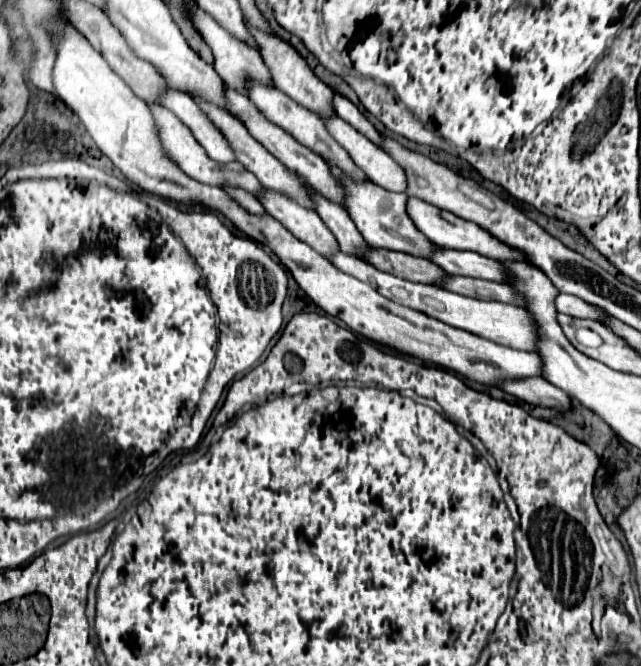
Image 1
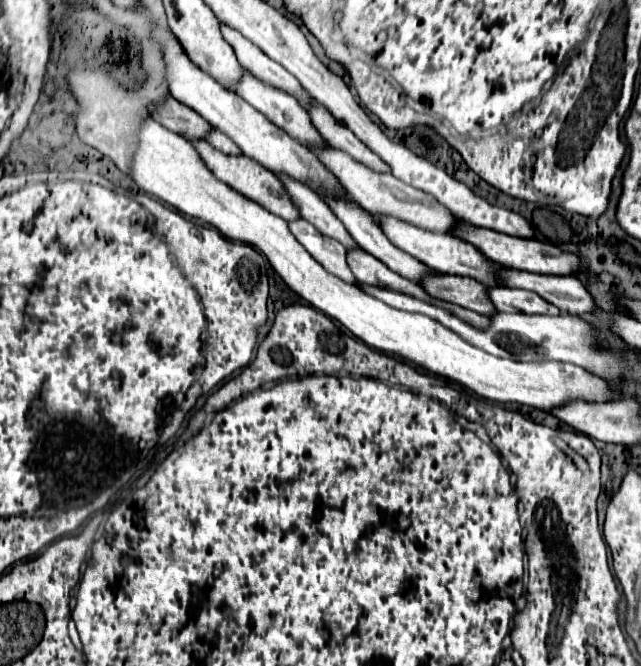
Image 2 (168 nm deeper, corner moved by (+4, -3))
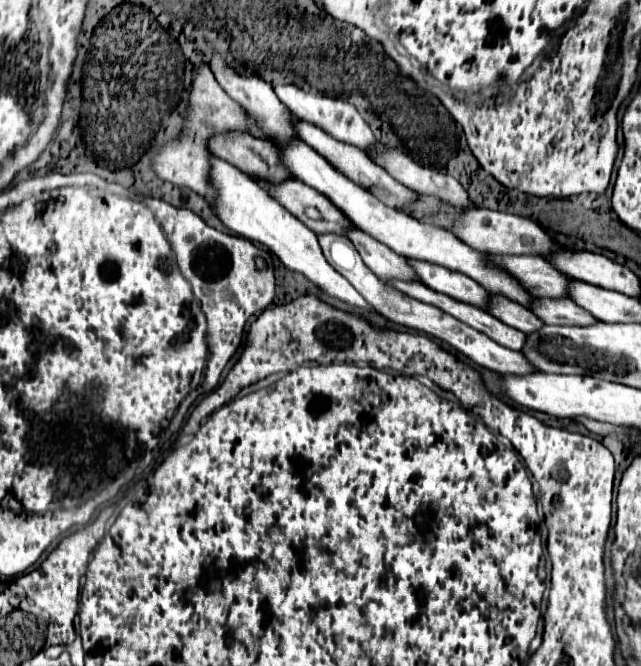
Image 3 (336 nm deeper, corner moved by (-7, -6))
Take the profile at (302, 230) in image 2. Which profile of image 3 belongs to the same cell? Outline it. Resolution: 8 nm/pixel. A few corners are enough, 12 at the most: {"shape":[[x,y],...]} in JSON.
{"shape":[[321,234],[327,262],[389,320],[499,374],[539,372],[447,312],[379,280],[355,246]]}

